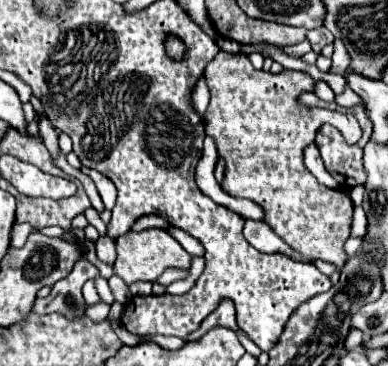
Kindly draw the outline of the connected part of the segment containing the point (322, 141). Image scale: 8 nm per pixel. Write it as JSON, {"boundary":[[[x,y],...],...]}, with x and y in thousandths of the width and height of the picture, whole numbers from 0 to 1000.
{"boundary":[[[907,290],[897,306],[912,311],[918,328],[928,333],[933,377],[902,399],[861,344],[835,339],[814,366],[814,393],[835,437],[835,454],[861,481],[861,492],[871,503],[897,497],[897,514],[907,514],[943,497],[943,470],[933,454],[933,410],[959,366],[959,333],[933,290]]]}

